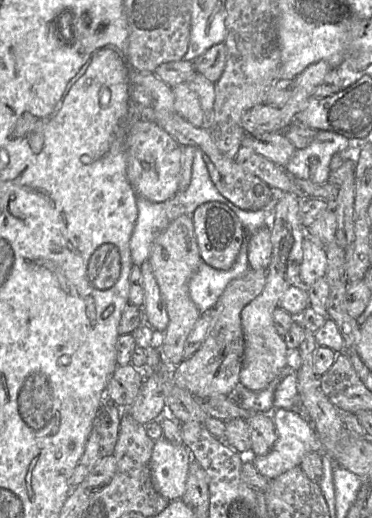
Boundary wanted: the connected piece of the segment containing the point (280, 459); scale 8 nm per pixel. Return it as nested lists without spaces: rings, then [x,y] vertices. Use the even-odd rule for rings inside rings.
[[[282,408],[273,409],[270,415],[277,431],[277,440],[267,455],[255,456],[251,460],[257,471],[268,480],[272,480],[296,466],[300,466],[301,460],[306,453],[322,451],[318,435],[309,419],[301,416],[298,412]]]

